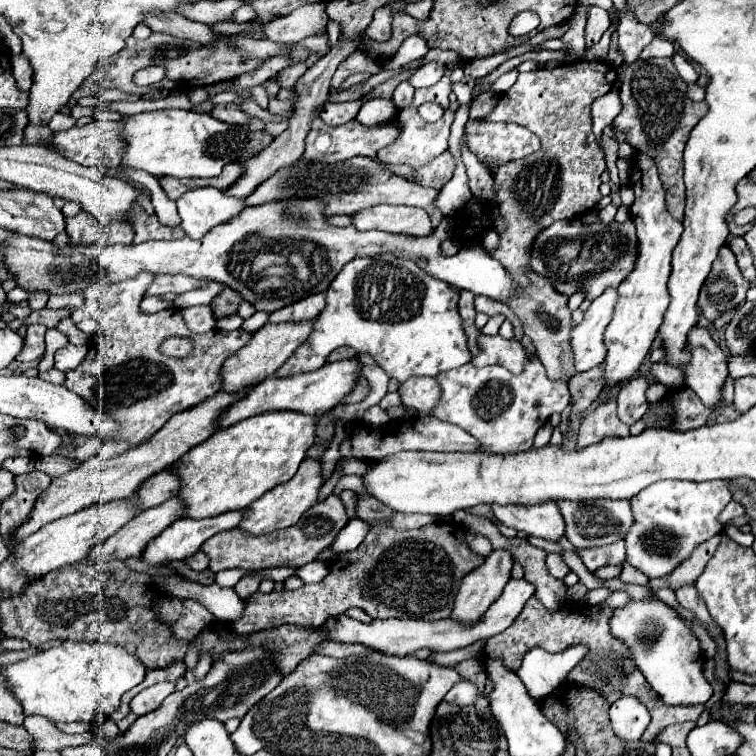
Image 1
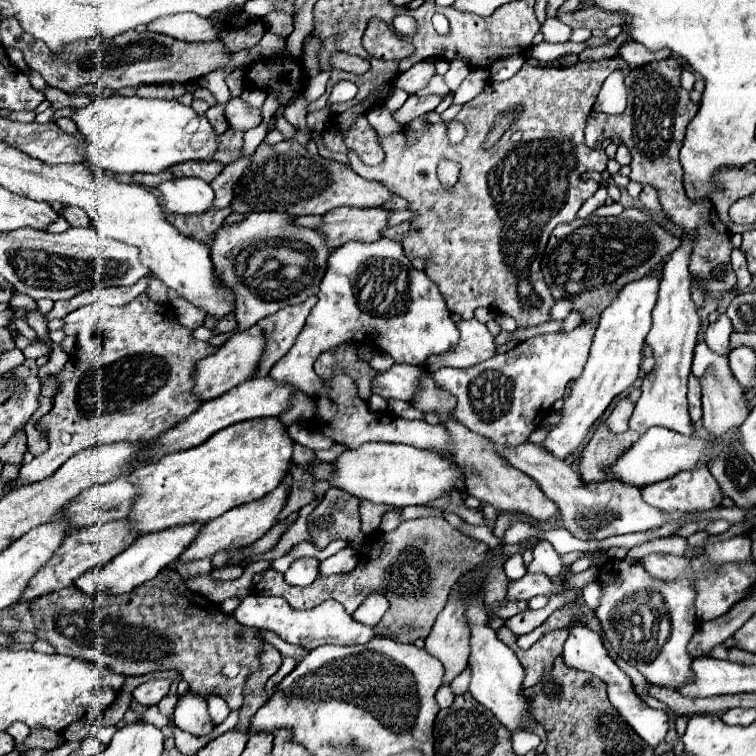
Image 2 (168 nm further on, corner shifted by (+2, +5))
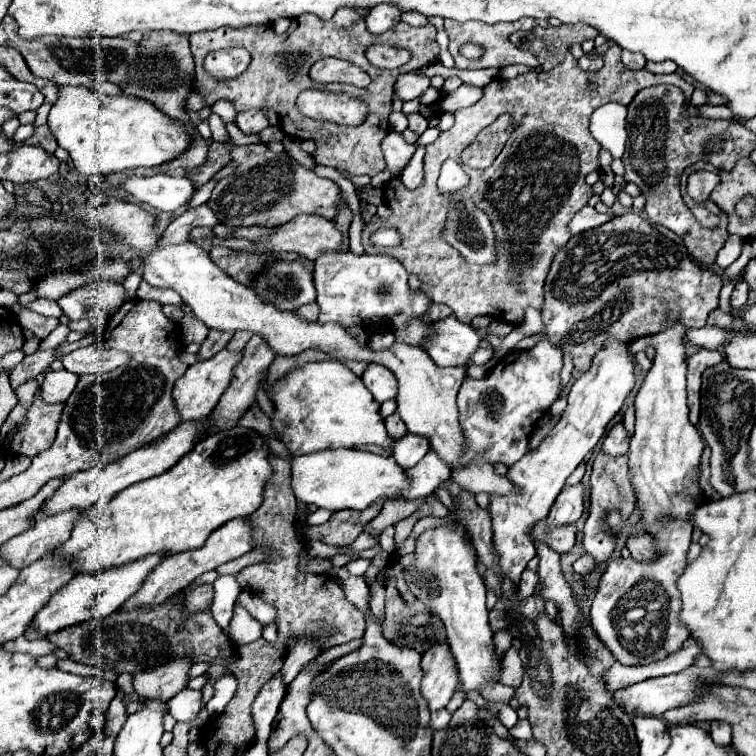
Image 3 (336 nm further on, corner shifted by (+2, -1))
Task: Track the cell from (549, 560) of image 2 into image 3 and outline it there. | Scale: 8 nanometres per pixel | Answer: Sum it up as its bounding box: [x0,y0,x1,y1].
[518,568,538,600]

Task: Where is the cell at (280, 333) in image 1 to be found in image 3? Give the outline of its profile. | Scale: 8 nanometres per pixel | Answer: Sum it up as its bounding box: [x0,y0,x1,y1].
[174,350,242,420]

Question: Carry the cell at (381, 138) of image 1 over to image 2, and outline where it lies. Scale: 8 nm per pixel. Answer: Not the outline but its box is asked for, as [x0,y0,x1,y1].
[394,96,442,126]

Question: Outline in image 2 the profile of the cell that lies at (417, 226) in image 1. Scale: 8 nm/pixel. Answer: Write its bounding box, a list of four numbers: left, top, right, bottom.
[316,208,388,248]

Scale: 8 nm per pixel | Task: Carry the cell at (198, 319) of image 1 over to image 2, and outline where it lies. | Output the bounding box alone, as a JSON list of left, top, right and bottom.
[172,298,206,330]

